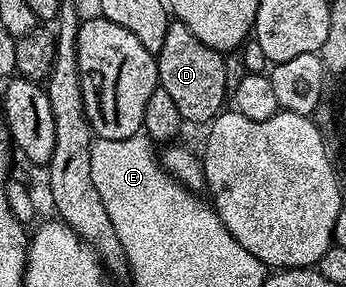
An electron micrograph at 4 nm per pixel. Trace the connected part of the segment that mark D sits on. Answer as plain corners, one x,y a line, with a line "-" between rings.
171,22
168,33
164,33
164,45
160,45
156,58
158,85
172,97
180,117
187,124
209,124
227,106
228,90
224,83
223,52
204,45
204,41
200,41
200,37
196,37
192,29
188,29
188,25

